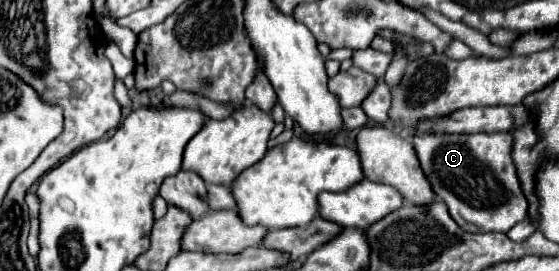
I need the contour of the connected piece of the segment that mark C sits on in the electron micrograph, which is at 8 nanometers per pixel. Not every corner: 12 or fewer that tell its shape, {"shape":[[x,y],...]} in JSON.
{"shape":[[418,130],[450,216],[508,232],[528,214],[512,134]]}

